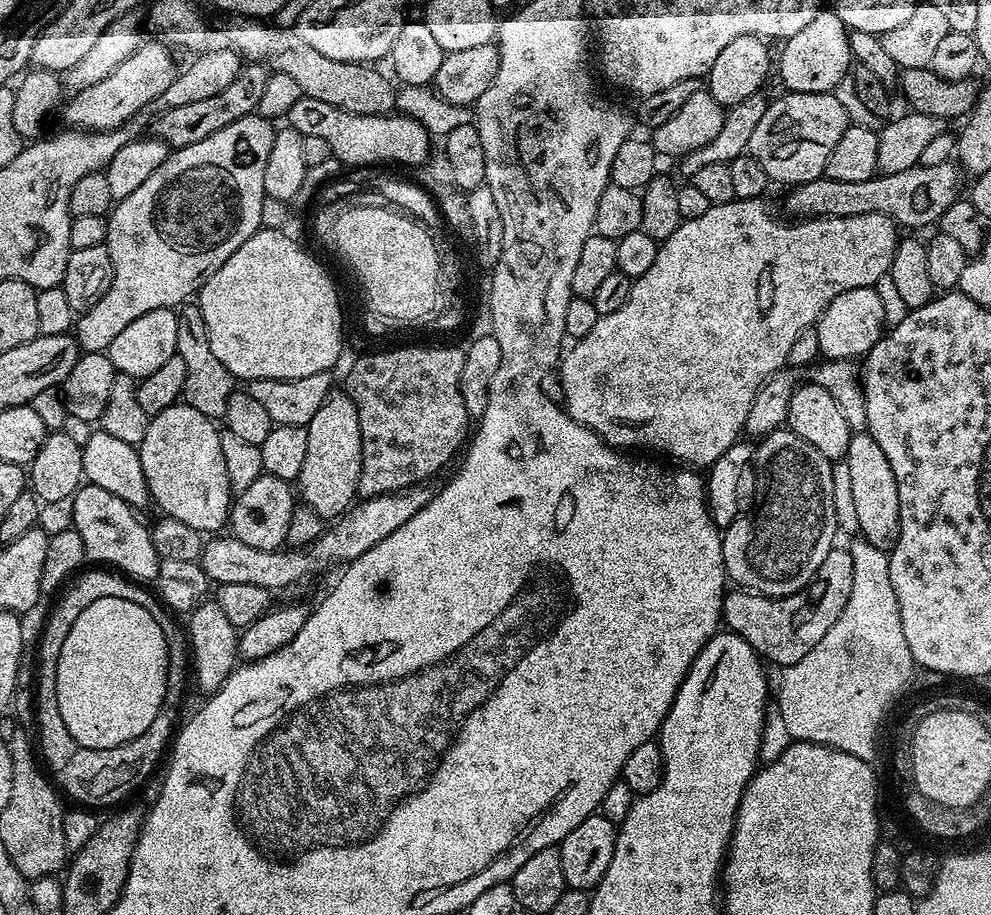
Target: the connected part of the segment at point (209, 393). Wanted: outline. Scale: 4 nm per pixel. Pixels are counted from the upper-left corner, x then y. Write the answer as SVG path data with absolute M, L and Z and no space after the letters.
M188 302L179 309L176 355L186 362L183 403L198 410L198 414L206 414L206 418L219 421L226 414L226 402L234 390L234 377L210 350L210 334L206 334L206 322L200 313L199 303Z

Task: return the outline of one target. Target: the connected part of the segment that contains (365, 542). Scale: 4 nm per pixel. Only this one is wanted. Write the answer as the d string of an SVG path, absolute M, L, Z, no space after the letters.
M413 486L403 488L400 492L388 492L384 496L361 499L339 517L338 523L332 526L337 528L329 527L305 549L288 548L275 552L254 550L254 546L246 546L246 542L234 535L220 534L203 545L198 563L209 581L217 585L247 582L250 586L262 586L269 590L288 588L291 584L306 579L311 572L320 572L331 564L347 565L359 556L364 557L374 546L378 546L378 542L382 542L382 538L394 534L398 526L406 526L406 522L410 522L410 518L414 518L418 510L422 510L432 501L433 495L433 489L428 489L428 486Z

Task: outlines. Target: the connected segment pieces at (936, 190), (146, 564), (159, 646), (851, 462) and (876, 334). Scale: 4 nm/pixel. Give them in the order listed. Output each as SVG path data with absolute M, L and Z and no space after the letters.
M949 162L938 166L917 166L910 170L901 170L899 174L877 174L866 178L866 182L834 182L821 178L795 185L789 191L792 193L784 200L784 208L792 218L854 218L858 214L882 214L889 216L893 224L901 229L924 228L927 224L935 225L942 218L944 211L961 195L960 176L962 177L961 169L955 163Z
M85 483L72 497L74 506L74 522L72 527L82 538L85 557L89 561L97 560L100 564L113 564L121 568L128 576L133 576L136 582L155 581L160 569L161 558L155 552L154 542L151 541L149 525L143 524L134 508L115 497L109 490L101 486Z
M105 594L100 596L96 602L90 602L90 606L86 606L86 610L82 610L76 614L74 618L74 626L70 626L70 634L66 634L66 642L62 642L62 654L58 654L58 709L62 714L62 718L66 722L66 726L70 729L70 734L74 738L74 742L80 748L93 748L94 750L106 750L107 748L117 748L128 741L128 736L136 736L136 732L140 732L140 728L150 728L153 722L158 718L158 710L162 710L164 699L166 698L166 686L169 684L170 675L168 675L168 636L158 626L154 620L153 614L149 610L140 612L140 608L136 608L137 602L132 604L124 604L124 599L119 594Z
M867 434L853 435L846 462L850 466L850 487L854 494L854 507L858 513L859 535L878 550L891 552L900 533L900 507L898 506L898 482L894 482L894 470L882 454L882 446Z
M875 287L846 290L838 294L838 298L826 306L814 325L820 356L824 360L859 361L883 337L886 331L885 318L886 310L882 310L882 298L876 293Z

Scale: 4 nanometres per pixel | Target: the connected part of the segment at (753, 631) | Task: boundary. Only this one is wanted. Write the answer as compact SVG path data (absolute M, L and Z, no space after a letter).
M832 547L830 554L826 554L825 560L822 561L822 566L818 566L816 577L801 592L795 592L792 596L764 596L760 592L747 590L725 591L723 627L727 631L741 636L769 665L772 663L787 666L798 662L798 658L804 657L805 654L810 654L810 650L814 650L814 646L818 646L819 640L826 635L826 630L830 630L830 626L834 626L834 622L838 622L842 610L846 610L846 602L850 602L850 590L853 589L854 558L851 557L847 547L840 547Z

